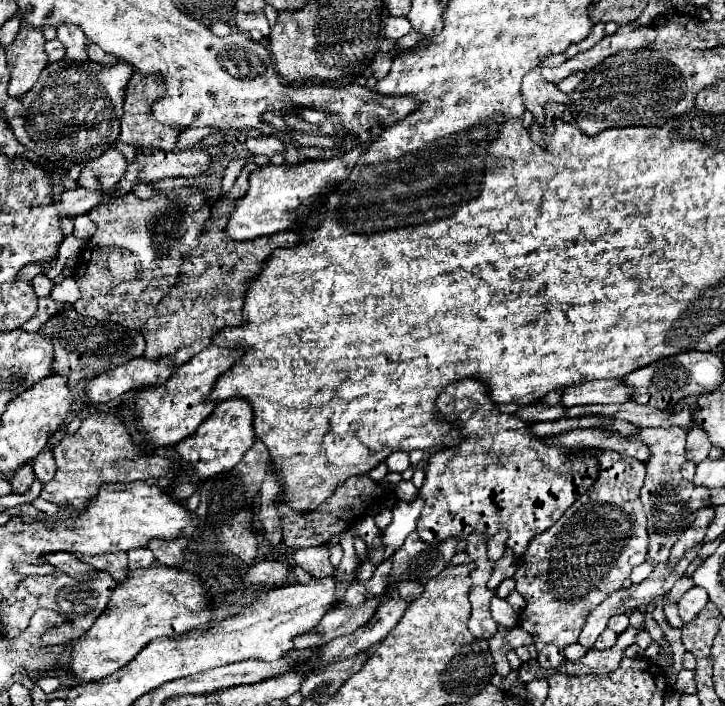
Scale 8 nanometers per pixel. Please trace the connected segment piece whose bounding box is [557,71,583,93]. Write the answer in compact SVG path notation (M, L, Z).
M577 71L577 73L569 75L569 77L565 77L563 81L559 81L559 83L557 83L557 89L563 91L563 93L571 93L571 91L577 87L577 83L579 83L581 79L583 79L583 73Z

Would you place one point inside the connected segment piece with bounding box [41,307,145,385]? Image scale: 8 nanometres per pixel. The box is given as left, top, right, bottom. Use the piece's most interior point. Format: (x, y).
(84, 347)

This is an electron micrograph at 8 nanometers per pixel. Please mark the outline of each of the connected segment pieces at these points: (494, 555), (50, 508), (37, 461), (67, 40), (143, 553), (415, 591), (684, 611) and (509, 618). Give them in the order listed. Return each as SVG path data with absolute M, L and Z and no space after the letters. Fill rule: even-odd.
M499 531L489 539L489 559L497 561L499 555L505 553L505 541L507 541L507 531Z
M38 497L33 500L33 506L36 509L45 512L49 516L54 515L60 510L65 509L67 507L67 505L57 505L54 503L50 503L48 501L45 501L41 497Z
M45 449L43 453L39 453L33 459L33 471L35 471L35 479L39 479L43 485L53 479L53 475L55 475L55 461L53 461L51 449Z
M73 23L57 25L57 39L65 45L69 59L73 59L73 61L85 61L87 59L85 33L81 31L81 27L77 27Z
M147 547L131 549L127 555L129 555L129 569L145 569L155 563L155 555Z
M401 581L399 587L397 587L397 591L399 591L399 595L401 595L403 599L407 599L407 601L411 603L411 601L415 601L415 599L421 597L423 585L421 585L419 581Z
M691 587L681 599L679 599L679 617L683 623L693 621L693 617L697 617L697 613L707 605L709 595L705 589L701 587Z
M497 595L491 599L491 613L499 625L505 625L505 627L517 625L517 613L511 609L511 605L505 599L501 599Z

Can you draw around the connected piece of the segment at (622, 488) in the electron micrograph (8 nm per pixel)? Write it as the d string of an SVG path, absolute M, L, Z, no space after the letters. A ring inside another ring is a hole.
M597 451L597 459L601 469L599 479L551 529L533 537L515 573L515 589L527 601L527 607L519 615L519 627L533 633L535 647L539 651L537 661L545 669L561 667L561 661L565 661L563 649L577 641L577 633L581 633L581 625L585 623L589 609L595 609L609 593L621 589L623 581L631 575L631 569L641 565L647 557L647 517L643 515L643 505L639 501L639 491L645 481L645 463L617 451Z

